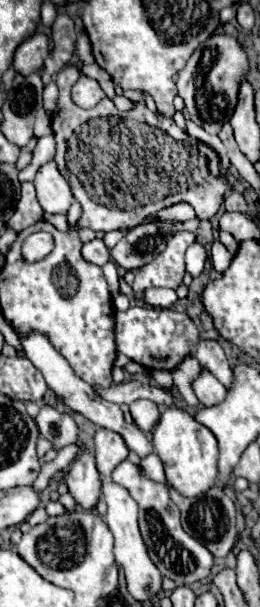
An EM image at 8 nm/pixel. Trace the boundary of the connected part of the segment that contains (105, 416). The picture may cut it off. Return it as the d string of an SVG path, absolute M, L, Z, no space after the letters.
M28 333L28 335L22 339L22 347L24 347L24 351L26 351L26 357L28 357L28 359L34 363L34 367L44 375L48 387L50 387L56 395L60 395L60 399L62 399L70 409L82 413L86 419L90 419L92 423L96 423L96 425L100 425L100 427L104 427L104 429L110 429L110 431L114 431L114 433L120 433L122 439L124 439L124 443L126 443L126 447L128 447L130 451L134 451L140 459L144 459L146 455L152 453L152 443L146 439L146 435L144 435L134 423L126 423L126 421L124 421L122 411L120 411L120 407L118 407L116 403L108 403L108 401L100 399L100 397L92 391L92 387L90 387L88 383L84 383L80 377L76 377L74 371L72 371L72 367L68 365L68 361L50 345L50 341L48 341L44 335L40 335L40 333Z

